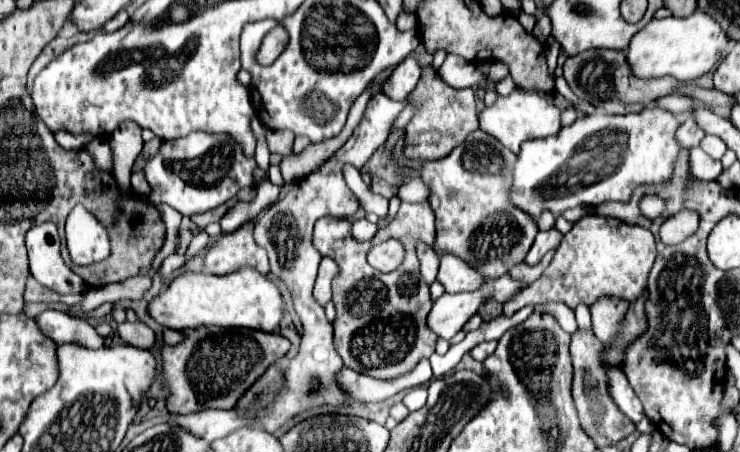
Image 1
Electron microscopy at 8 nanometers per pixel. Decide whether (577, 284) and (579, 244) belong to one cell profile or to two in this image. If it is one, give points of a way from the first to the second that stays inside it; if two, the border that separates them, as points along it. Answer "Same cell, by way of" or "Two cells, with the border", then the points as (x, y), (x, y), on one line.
Same cell, by way of (581, 264)

